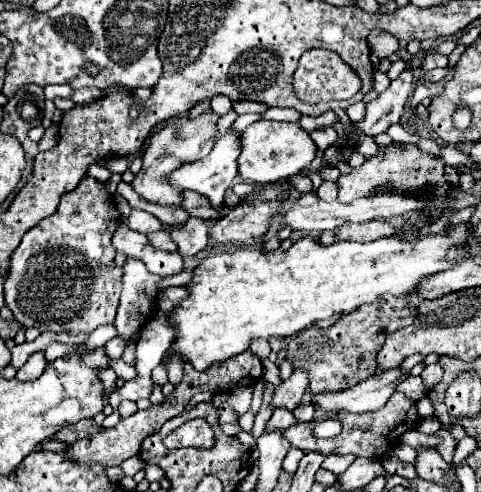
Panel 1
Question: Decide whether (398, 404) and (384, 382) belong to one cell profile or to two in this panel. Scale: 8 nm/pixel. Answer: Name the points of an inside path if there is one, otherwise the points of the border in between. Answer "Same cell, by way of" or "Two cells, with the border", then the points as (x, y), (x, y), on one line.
Two cells, with the border (334, 416), (341, 411), (351, 413), (377, 411), (377, 409), (384, 407), (384, 404), (387, 403), (395, 392)

